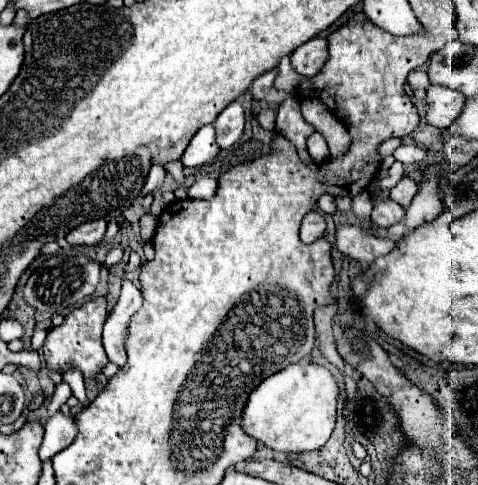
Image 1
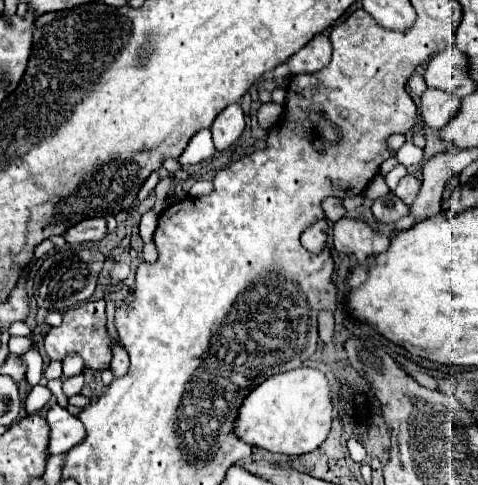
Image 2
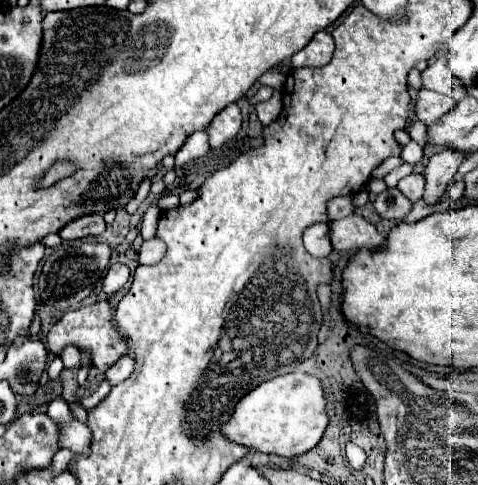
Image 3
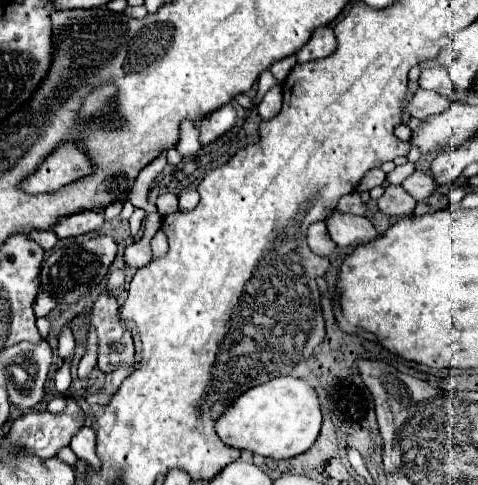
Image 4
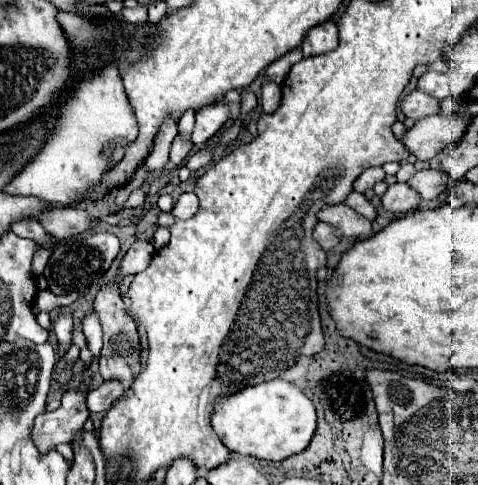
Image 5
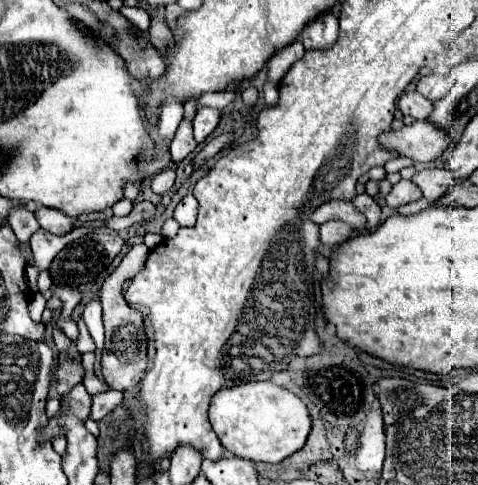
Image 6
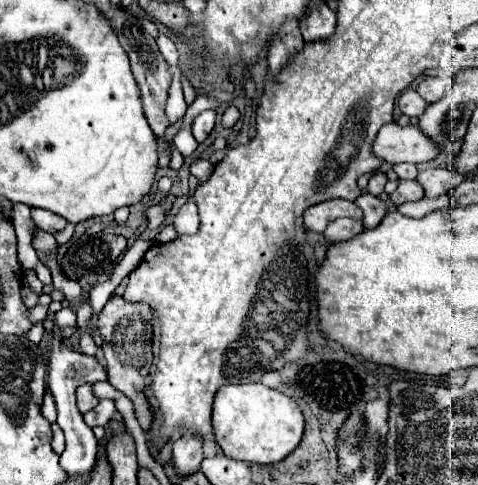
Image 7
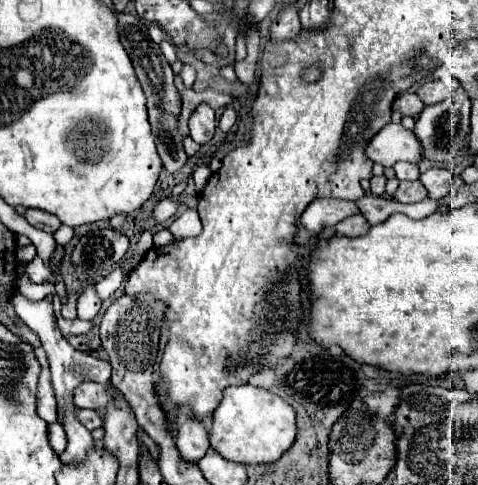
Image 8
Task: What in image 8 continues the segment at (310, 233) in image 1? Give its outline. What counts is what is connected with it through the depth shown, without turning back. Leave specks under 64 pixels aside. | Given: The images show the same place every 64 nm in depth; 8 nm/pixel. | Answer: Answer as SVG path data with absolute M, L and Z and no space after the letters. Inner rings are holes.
M362 214L348 216L348 218L344 218L340 224L336 224L336 234L350 236L350 238L364 236L368 230L370 230L370 224L368 224L368 220L366 220Z

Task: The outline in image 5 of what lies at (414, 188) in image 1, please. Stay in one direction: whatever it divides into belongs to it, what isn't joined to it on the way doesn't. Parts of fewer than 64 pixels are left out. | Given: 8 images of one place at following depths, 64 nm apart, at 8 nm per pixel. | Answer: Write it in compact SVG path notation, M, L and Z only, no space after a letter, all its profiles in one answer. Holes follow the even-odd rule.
M426 168L426 170L418 170L410 180L408 184L412 188L416 188L416 192L420 192L422 200L436 200L450 184L448 176L440 170L434 170L434 168Z

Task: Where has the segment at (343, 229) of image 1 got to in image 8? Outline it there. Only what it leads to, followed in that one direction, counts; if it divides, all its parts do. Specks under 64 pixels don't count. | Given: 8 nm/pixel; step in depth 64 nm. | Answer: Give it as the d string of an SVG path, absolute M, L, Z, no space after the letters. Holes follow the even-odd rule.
M318 198L304 210L304 214L300 216L300 224L310 232L320 234L326 226L334 226L340 220L358 212L360 210L354 202L338 198Z

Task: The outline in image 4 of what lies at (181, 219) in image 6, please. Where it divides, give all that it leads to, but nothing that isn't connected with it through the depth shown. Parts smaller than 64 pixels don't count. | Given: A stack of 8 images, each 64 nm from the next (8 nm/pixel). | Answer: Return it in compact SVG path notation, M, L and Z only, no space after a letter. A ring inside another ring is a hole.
M190 190L190 192L182 192L178 196L178 212L190 212L194 210L198 204L198 192Z

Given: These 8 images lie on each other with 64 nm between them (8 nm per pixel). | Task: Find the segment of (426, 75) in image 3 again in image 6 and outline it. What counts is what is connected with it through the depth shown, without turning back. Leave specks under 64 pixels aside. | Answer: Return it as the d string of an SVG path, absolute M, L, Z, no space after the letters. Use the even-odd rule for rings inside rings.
M440 74L422 76L420 82L418 82L418 92L422 96L426 96L428 100L432 100L432 102L440 100L446 94L446 90L448 90L448 84L446 84L444 76L440 76Z

